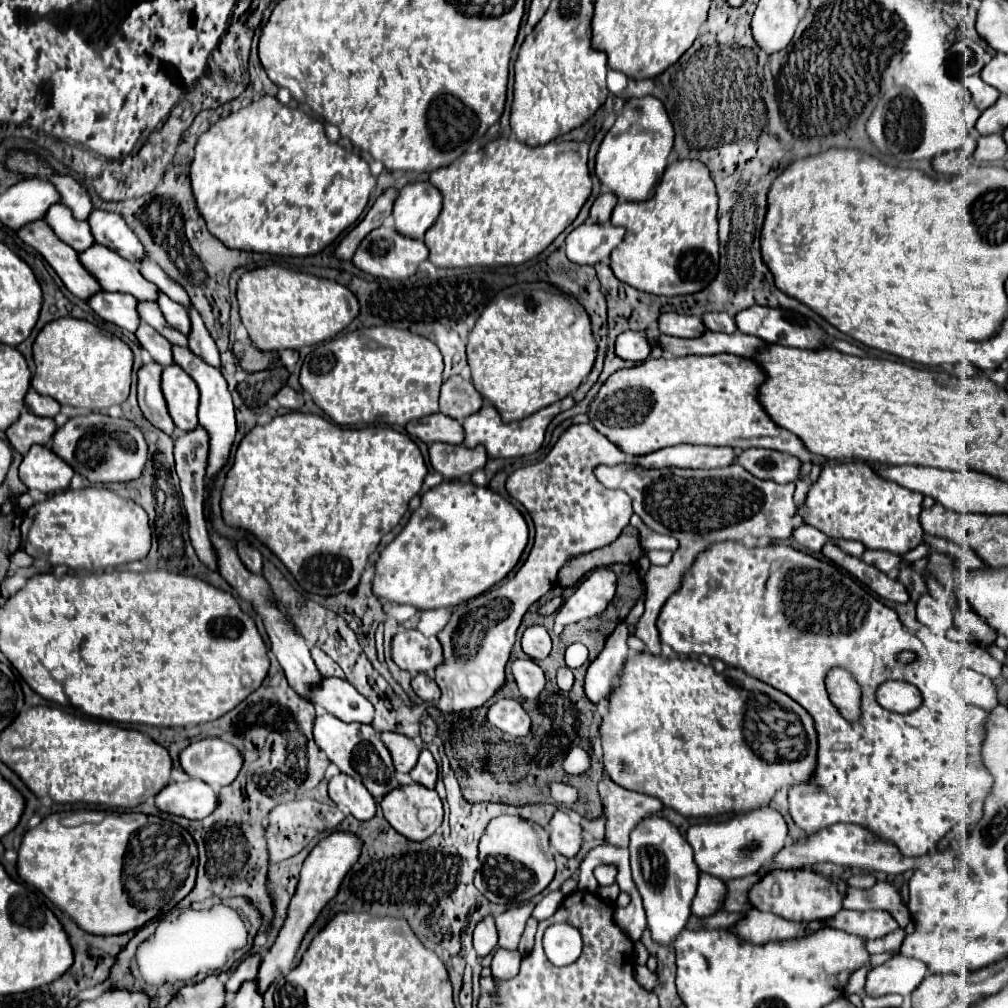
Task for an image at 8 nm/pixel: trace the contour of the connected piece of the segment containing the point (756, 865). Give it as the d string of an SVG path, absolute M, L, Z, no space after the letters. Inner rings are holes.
M769 804L745 814L737 814L727 822L695 824L687 830L687 842L695 852L695 862L699 870L719 878L721 882L757 874L761 866L771 862L773 856L787 844L787 836L789 834L785 818Z

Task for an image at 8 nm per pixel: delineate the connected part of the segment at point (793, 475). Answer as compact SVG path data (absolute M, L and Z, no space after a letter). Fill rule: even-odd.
M749 448L745 452L739 452L737 464L741 464L761 480L773 480L777 484L797 480L801 472L801 460L797 456L763 448Z

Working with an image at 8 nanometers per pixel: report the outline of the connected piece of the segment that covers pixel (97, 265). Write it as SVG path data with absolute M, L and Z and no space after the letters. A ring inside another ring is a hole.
M93 244L93 248L89 248L89 252L81 252L79 258L83 266L99 280L103 290L123 292L123 294L129 292L137 296L137 300L141 302L145 300L157 302L159 288L149 280L145 280L139 268L129 260L125 260L123 256L119 256L117 252L101 244Z

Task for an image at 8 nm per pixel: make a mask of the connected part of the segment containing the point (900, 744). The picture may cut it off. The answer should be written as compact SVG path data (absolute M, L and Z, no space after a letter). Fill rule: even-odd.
M715 542L697 554L693 566L683 574L679 590L667 598L657 618L657 630L661 642L669 644L677 654L705 654L741 668L749 676L793 696L813 716L819 734L817 766L809 782L789 788L789 814L805 834L837 822L857 824L873 836L895 844L903 856L915 858L937 848L957 824L979 822L985 790L989 792L993 782L981 762L987 710L965 702L965 712L959 712L951 708L951 702L927 690L925 680L931 662L921 640L903 628L893 608L881 604L833 564L781 542L765 548L747 548L741 542ZM905 650L915 652L915 662L903 664L899 660L899 652ZM831 666L849 670L861 684L863 716L857 724L849 724L829 702L825 674ZM885 680L903 680L917 686L923 696L921 706L909 714L895 714L881 708L875 700L875 690Z

